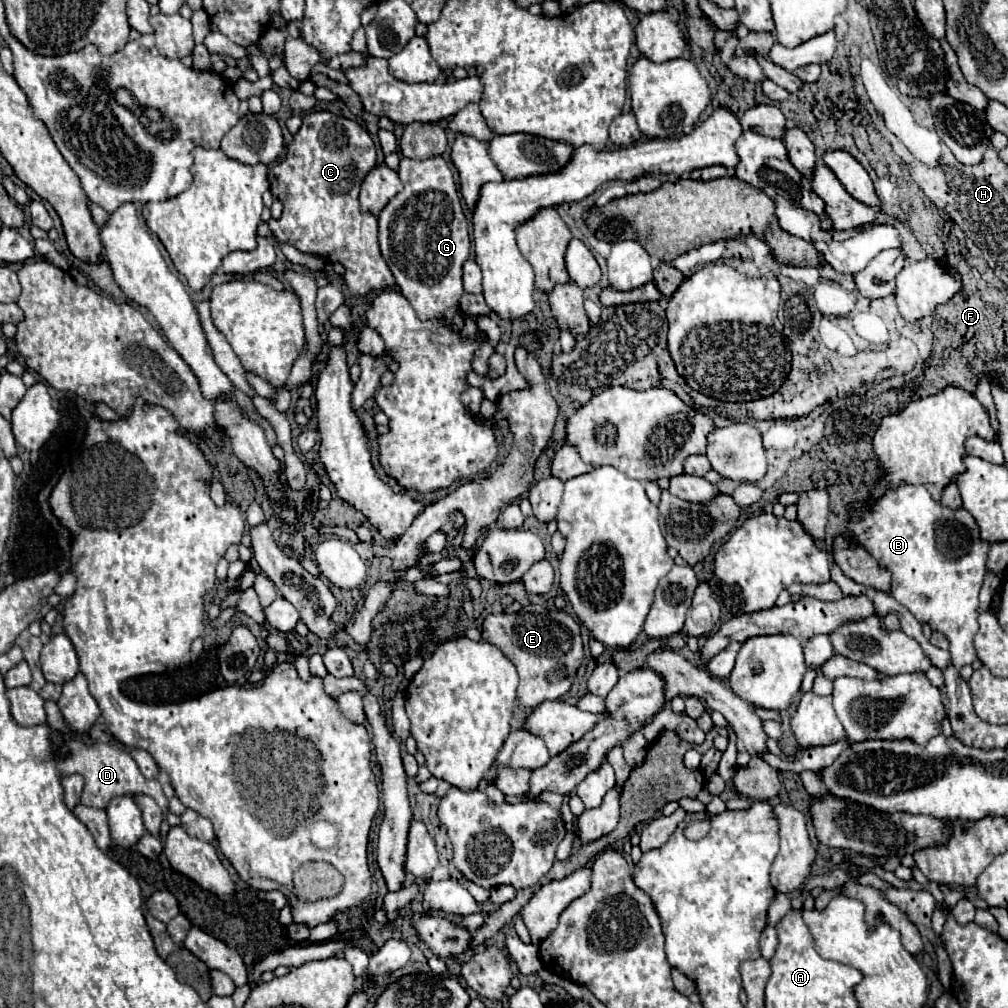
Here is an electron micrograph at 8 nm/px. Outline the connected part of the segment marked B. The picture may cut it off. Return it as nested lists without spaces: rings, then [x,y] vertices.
[[[901,482],[899,488],[887,488],[877,500],[869,496],[859,508],[851,504],[847,520],[853,540],[863,546],[873,558],[879,558],[879,566],[887,566],[887,570],[891,570],[889,596],[911,610],[911,614],[921,624],[929,624],[933,632],[947,636],[955,668],[973,664],[977,658],[973,638],[979,630],[979,592],[987,574],[987,554],[991,548],[987,540],[981,540],[975,518],[965,508],[953,510],[941,502],[935,502],[931,494],[927,494],[925,486],[911,486],[907,482]]]

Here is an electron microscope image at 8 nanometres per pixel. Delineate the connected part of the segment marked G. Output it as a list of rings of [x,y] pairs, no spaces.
[[[433,156],[427,160],[401,158],[397,174],[405,188],[393,196],[377,216],[381,254],[393,272],[401,294],[411,302],[419,318],[441,318],[447,308],[459,306],[463,294],[461,266],[471,250],[469,226],[453,172],[443,156]]]

